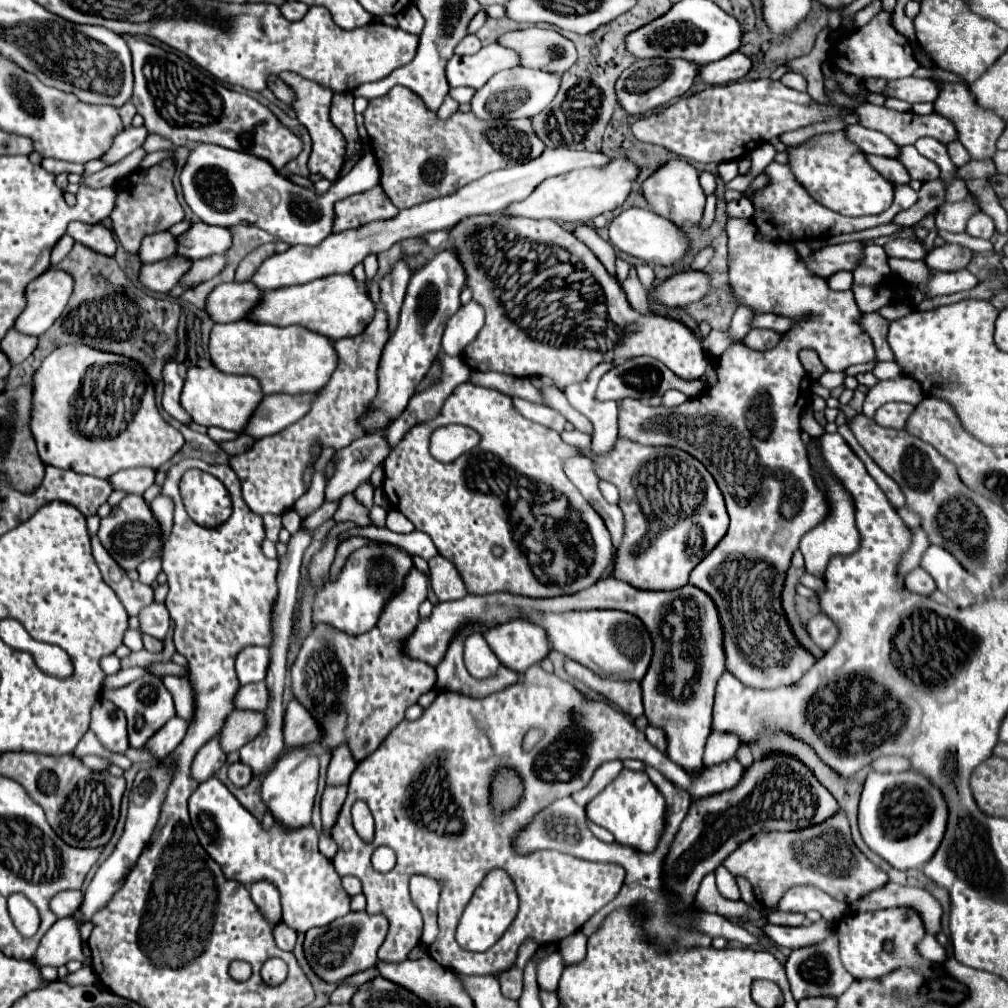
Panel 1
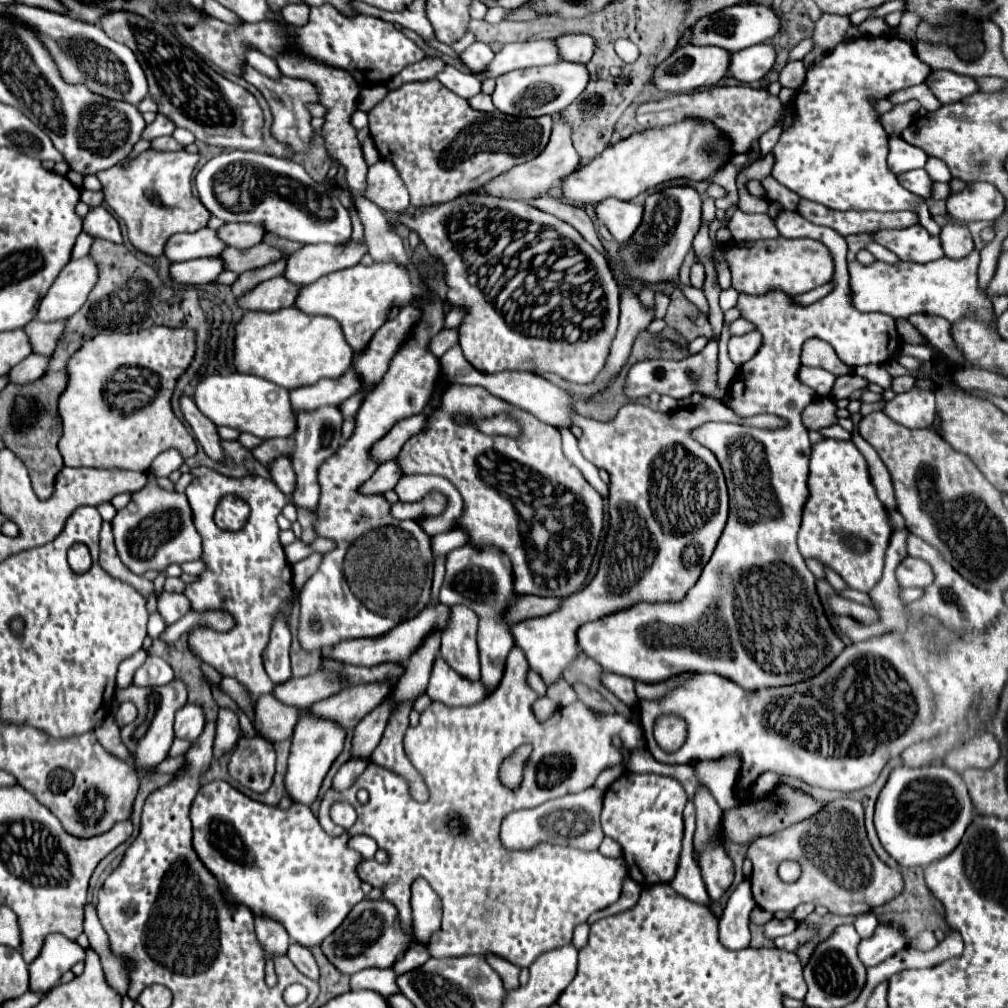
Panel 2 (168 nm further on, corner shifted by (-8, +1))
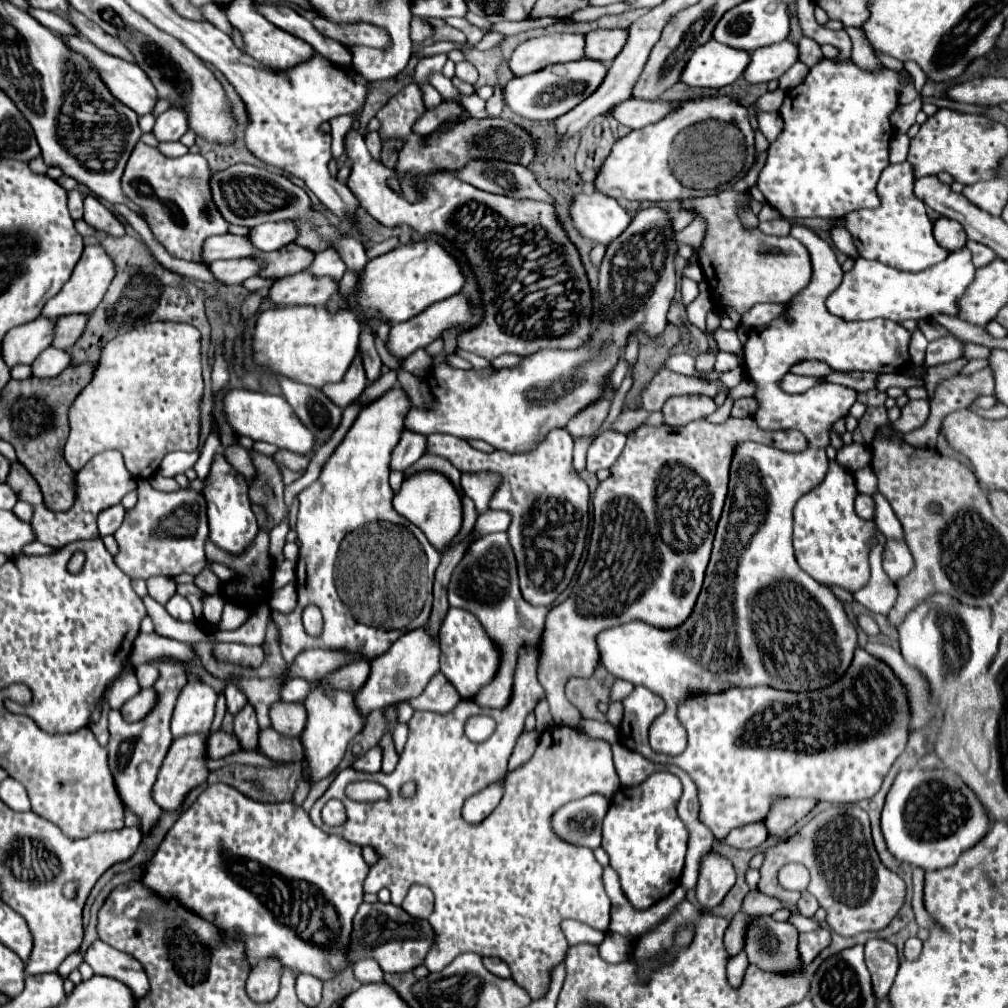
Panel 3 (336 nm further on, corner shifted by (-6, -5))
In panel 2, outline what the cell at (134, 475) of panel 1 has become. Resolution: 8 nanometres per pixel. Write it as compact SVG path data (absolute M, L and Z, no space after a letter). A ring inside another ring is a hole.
M168 449L160 453L152 463L152 473L156 477L168 477L172 471L176 471L184 463L184 457L176 449Z

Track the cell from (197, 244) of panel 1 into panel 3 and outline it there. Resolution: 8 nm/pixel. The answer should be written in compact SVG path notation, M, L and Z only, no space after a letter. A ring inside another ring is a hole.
M292 221L288 223L262 223L254 229L248 231L246 239L250 239L250 243L260 249L260 251L274 251L280 249L288 243L292 243L296 239L296 225Z

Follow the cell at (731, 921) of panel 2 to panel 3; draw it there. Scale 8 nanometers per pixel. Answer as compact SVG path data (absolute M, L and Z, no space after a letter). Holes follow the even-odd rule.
M744 951L730 957L730 961L728 961L728 979L730 979L732 987L738 987L742 983L742 975L744 975L746 967L748 967L748 959L746 959Z

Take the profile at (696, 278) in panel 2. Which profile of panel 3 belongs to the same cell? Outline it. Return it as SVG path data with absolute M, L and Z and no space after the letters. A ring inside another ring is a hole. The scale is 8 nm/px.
M682 279L682 287L680 287L680 291L682 291L682 303L684 305L688 305L690 301L694 301L694 297L698 295L698 283L696 281L692 281L692 279Z

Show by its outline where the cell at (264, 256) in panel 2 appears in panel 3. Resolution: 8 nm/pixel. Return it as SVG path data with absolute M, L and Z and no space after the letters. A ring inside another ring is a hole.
M290 243L286 247L280 247L276 251L268 251L268 253L254 251L254 255L250 255L250 257L262 259L262 263L266 263L266 267L262 267L262 273L274 273L274 275L260 275L260 277L280 279L280 277L304 271L312 263L314 253L296 243Z

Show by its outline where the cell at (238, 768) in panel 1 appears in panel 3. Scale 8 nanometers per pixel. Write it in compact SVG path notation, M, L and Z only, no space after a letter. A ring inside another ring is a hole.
M246 705L236 717L234 717L234 735L244 751L256 751L258 749L258 723L256 713L250 705Z

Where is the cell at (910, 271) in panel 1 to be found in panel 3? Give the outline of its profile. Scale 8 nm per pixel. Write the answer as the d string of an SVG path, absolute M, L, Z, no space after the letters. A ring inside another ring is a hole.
M832 229L832 241L836 243L836 247L840 251L844 251L848 257L852 259L858 259L858 249L854 247L854 241L852 241L852 235L846 231L846 229Z

